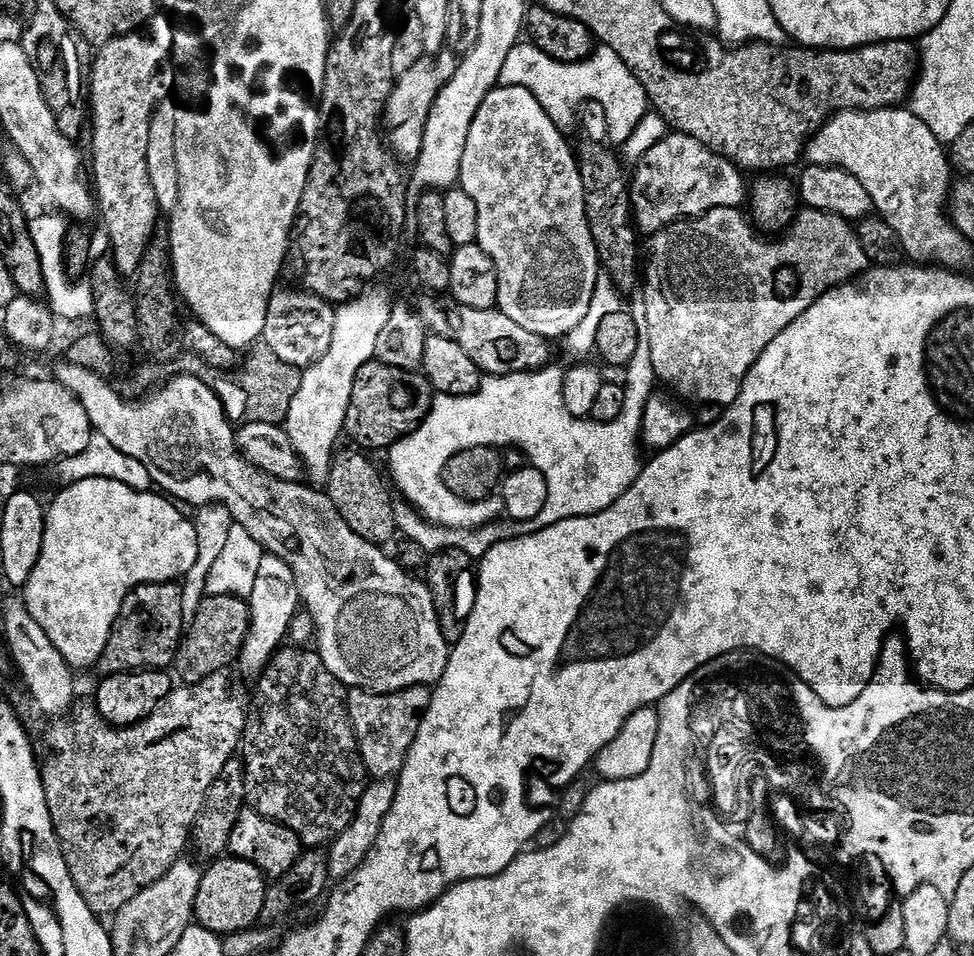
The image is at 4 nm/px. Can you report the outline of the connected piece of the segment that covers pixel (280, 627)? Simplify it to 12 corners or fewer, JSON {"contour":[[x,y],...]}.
{"contour":[[265,554],[246,599],[238,668],[256,678],[289,639],[302,601],[294,570]]}

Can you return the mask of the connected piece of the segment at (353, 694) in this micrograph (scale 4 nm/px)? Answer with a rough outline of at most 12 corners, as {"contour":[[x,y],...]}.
{"contour":[[349,691],[348,713],[372,780],[399,777],[432,701]]}

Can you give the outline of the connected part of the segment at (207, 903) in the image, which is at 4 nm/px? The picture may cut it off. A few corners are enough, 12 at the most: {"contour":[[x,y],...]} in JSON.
{"contour":[[235,858],[203,869],[195,923],[221,937],[253,927],[269,885]]}

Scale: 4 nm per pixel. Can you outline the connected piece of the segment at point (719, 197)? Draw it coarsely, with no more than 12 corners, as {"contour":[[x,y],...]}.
{"contour":[[668,134],[634,164],[644,234],[740,208],[745,173],[702,142]]}

